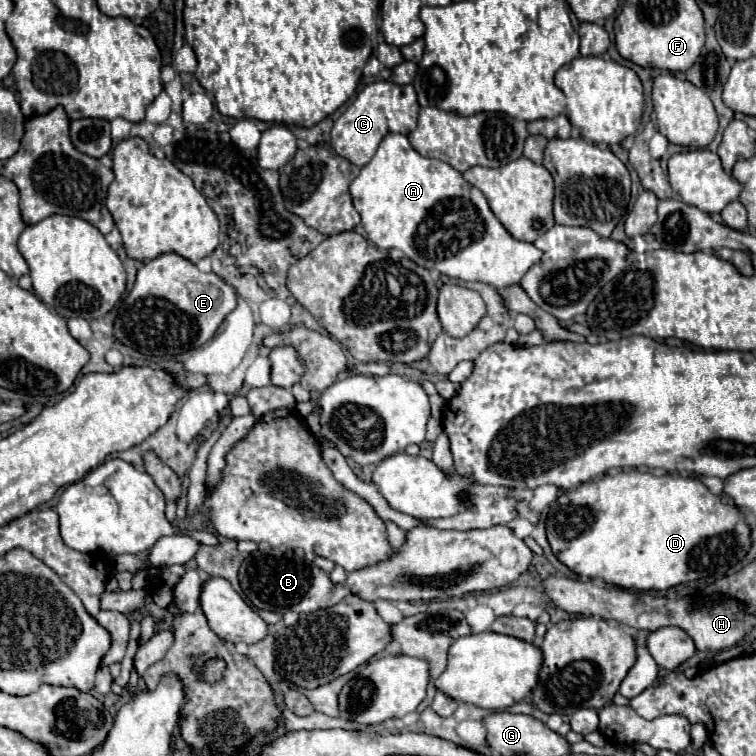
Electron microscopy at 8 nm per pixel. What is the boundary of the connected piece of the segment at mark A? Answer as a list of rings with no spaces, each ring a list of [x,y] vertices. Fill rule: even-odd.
[[[388,134],[374,158],[360,170],[360,174],[350,184],[350,194],[354,208],[362,218],[362,226],[368,238],[378,248],[402,250],[412,262],[424,268],[436,268],[440,274],[450,278],[460,278],[468,282],[486,282],[498,290],[510,284],[518,284],[520,278],[536,264],[542,252],[528,242],[514,240],[510,232],[492,214],[484,194],[468,184],[458,170],[450,164],[420,156],[408,142],[404,134]]]

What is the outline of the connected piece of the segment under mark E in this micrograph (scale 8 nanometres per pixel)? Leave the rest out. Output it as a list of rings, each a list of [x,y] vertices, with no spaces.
[[[162,254],[138,270],[134,288],[122,300],[114,320],[114,338],[146,356],[184,354],[206,344],[236,304],[238,296],[234,288],[220,276],[200,272],[178,254]]]

